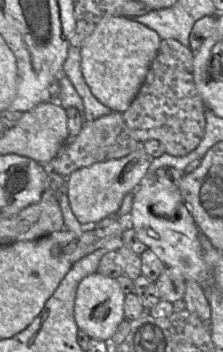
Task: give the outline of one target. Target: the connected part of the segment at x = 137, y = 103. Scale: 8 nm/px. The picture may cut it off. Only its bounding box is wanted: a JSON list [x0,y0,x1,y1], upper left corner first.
[122,39,206,156]

